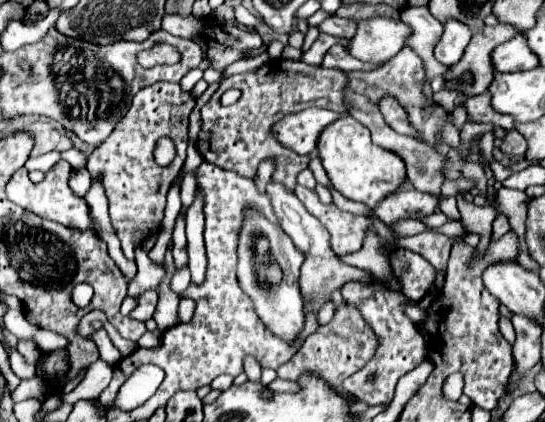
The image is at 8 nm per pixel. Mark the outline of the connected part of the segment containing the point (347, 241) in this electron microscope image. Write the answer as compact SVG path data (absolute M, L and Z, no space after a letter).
M302 186L302 190L298 188L296 196L298 196L298 200L304 202L306 210L326 226L326 230L332 236L332 250L336 254L350 254L350 252L362 248L366 232L374 230L374 226L368 218L354 216L350 212L342 212L334 204L324 206L318 200L318 194L314 190L308 190Z

